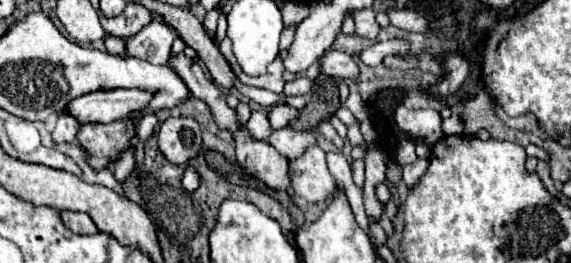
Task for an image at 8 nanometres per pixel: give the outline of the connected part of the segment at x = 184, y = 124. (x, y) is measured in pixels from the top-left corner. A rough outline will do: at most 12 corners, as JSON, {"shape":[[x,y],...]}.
{"shape":[[169,117],[159,127],[159,149],[175,165],[201,149],[195,119]]}

